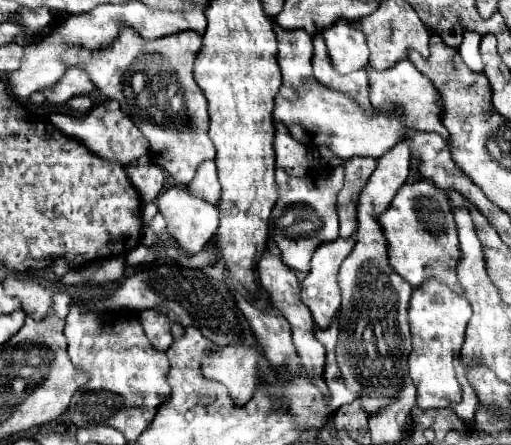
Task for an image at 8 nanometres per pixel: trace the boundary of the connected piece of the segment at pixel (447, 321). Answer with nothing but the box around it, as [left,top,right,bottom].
[408,277,478,419]

